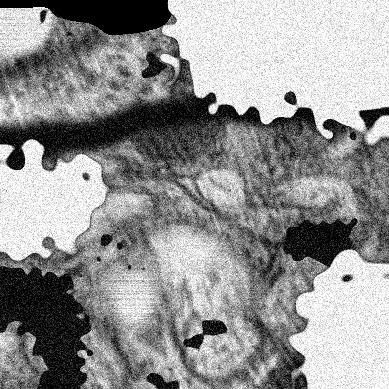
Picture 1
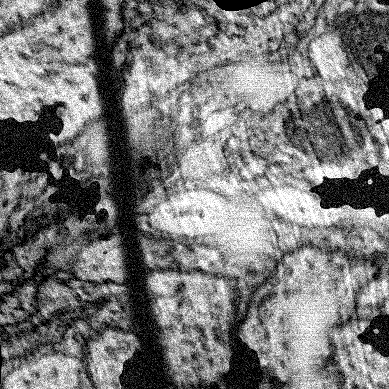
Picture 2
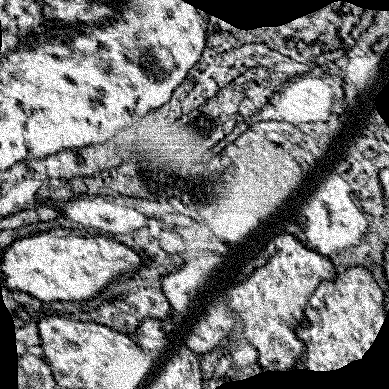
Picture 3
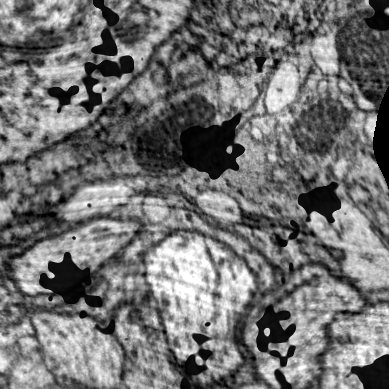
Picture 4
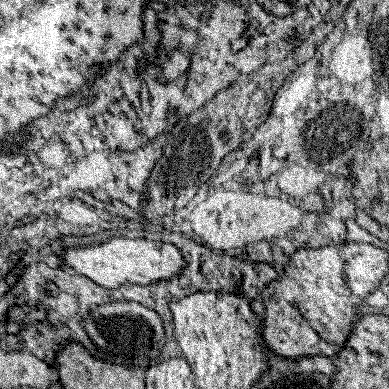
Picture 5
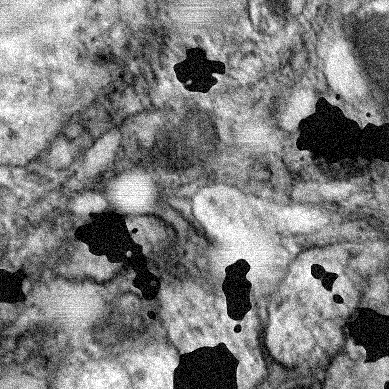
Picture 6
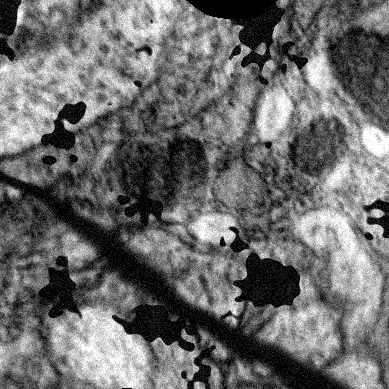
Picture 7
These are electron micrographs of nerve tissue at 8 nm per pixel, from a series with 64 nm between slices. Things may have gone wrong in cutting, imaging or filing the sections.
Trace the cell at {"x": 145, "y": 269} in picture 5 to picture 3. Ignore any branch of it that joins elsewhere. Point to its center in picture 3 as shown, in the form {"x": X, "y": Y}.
{"x": 66, "y": 267}

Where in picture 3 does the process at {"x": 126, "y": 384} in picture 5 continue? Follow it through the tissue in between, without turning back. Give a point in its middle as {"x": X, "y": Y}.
{"x": 90, "y": 357}

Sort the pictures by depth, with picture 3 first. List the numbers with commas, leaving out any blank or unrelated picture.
3, 4, 7, 1, 2, 6, 5

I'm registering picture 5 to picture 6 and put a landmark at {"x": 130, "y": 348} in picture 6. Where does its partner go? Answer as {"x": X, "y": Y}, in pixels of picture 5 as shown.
{"x": 144, "y": 354}

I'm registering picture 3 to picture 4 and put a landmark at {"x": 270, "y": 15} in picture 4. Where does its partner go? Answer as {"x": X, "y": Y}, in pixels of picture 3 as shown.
{"x": 275, "y": 37}

